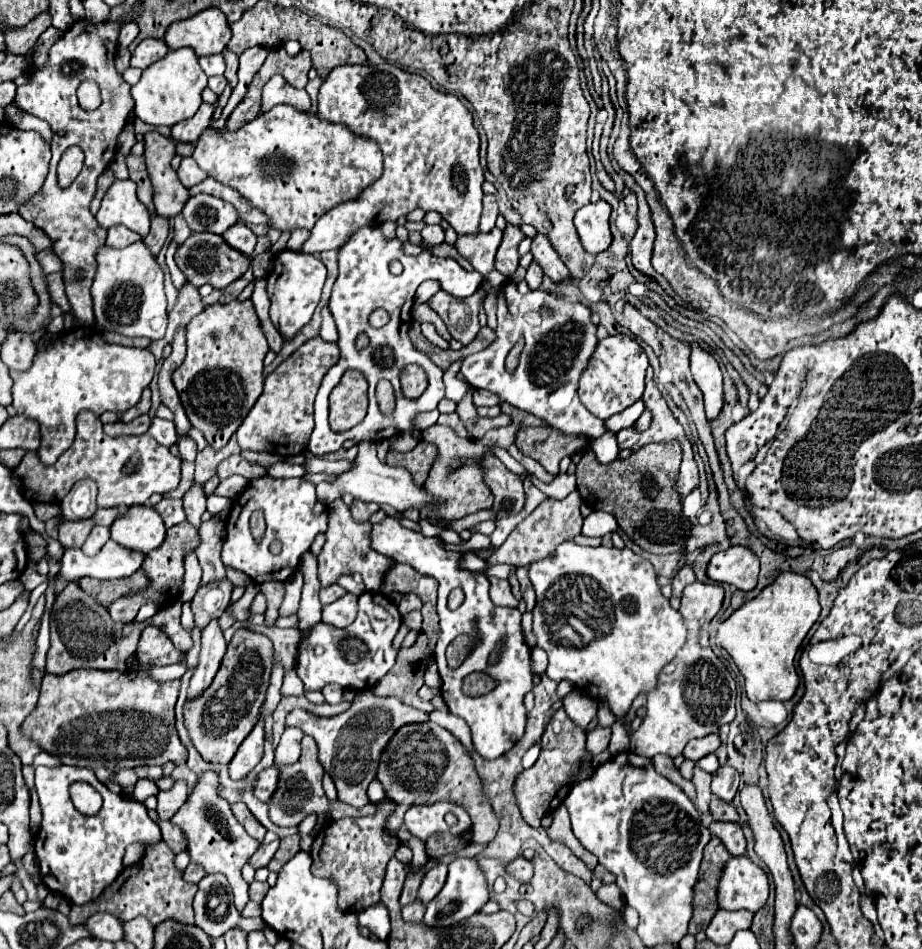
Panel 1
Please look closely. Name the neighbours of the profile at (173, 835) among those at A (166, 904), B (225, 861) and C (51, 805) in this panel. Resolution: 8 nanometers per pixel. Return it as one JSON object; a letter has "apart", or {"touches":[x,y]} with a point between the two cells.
{"A":{"touches":[169,847]},"B":{"touches":[181,831]},"C":{"touches":[156,823]}}

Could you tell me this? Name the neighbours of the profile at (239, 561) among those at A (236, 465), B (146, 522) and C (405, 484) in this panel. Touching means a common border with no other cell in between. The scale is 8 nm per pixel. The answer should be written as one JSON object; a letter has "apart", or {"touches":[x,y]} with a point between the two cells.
{"A":{"touches":[257,478]},"B":"apart","C":{"touches":[317,497]}}

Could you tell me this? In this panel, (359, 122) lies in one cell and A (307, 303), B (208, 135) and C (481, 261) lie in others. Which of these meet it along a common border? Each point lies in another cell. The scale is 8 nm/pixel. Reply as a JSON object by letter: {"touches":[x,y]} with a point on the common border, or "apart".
{"A":{"touches":[307,253]},"B":{"touches":[364,187]},"C":{"touches":[468,233]}}

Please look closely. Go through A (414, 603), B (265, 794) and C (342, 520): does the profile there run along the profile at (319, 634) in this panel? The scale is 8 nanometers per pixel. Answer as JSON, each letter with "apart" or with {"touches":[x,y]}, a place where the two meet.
{"A":{"touches":[399,611]},"B":"apart","C":{"touches":[372,592]}}

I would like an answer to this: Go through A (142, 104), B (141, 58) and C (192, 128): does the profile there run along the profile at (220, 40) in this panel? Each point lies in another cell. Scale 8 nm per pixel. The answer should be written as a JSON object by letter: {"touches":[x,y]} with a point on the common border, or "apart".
{"A":{"touches":[187,47]},"B":{"touches":[166,43]},"C":"apart"}

